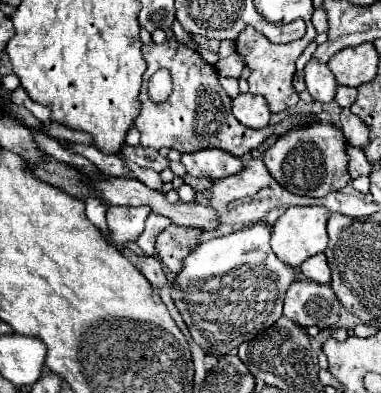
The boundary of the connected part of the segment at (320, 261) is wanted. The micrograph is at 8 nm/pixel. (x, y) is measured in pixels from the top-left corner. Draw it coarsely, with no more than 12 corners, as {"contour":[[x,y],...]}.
{"contour":[[324,254],[310,256],[300,272],[318,284],[330,282]]}

